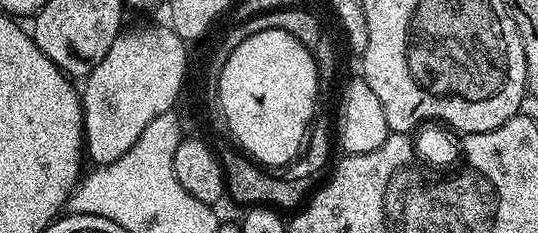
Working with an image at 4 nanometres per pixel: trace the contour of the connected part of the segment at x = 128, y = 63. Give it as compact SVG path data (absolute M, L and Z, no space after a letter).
M159 25L154 26L151 31L130 31L128 29L123 30L116 37L116 41L112 41L112 49L108 49L108 53L104 53L104 57L98 62L97 65L92 68L90 74L85 76L83 86L80 91L80 98L82 100L82 130L84 132L84 151L94 165L105 165L116 161L120 157L124 157L124 153L128 153L128 149L132 149L132 145L136 145L136 141L144 129L148 129L148 123L153 118L160 117L158 111L163 111L166 108L166 103L171 103L174 100L174 91L178 91L180 86L180 80L182 79L182 59L184 56L183 46L181 41L177 39L176 32L169 32L166 26Z

